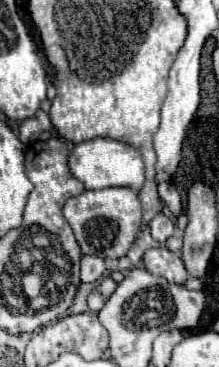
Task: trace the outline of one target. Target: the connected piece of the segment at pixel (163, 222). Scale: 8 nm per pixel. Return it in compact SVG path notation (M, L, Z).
M157 214L151 222L149 222L149 228L151 228L151 236L163 246L165 240L169 236L175 234L175 224L165 216L165 214Z

